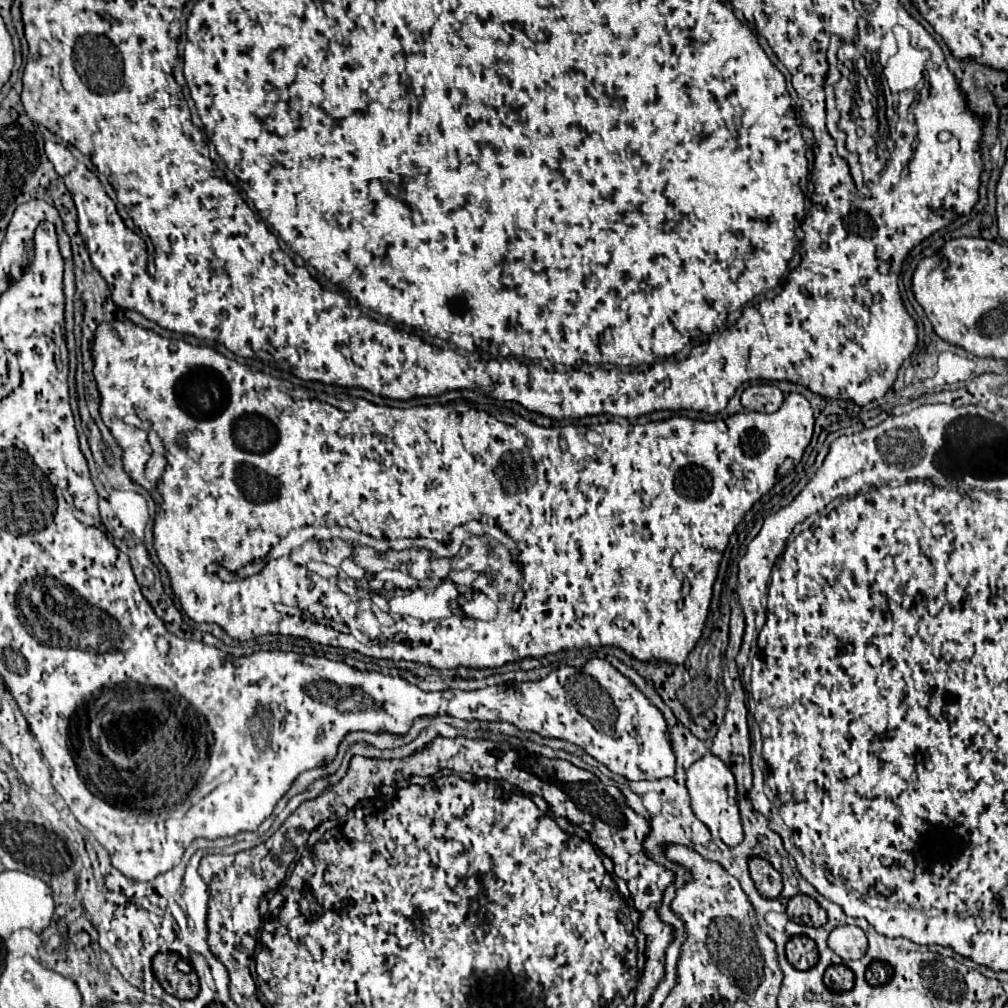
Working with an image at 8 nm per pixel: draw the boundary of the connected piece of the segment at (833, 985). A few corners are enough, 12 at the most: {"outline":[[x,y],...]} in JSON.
{"outline":[[831,965],[825,983],[833,993],[853,989],[853,971],[845,965]]}

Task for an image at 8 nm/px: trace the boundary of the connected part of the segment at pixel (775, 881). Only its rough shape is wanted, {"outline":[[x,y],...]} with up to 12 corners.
{"outline":[[751,859],[751,879],[765,899],[783,891],[781,875],[765,859]]}

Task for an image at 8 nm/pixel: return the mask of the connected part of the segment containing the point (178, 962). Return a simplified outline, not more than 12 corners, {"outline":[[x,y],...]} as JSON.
{"outline":[[179,955],[163,987],[179,999],[195,999],[197,973]]}

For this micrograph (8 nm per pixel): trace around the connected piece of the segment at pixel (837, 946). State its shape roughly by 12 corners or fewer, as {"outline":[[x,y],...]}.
{"outline":[[843,925],[829,933],[829,949],[843,961],[867,953],[859,927]]}

